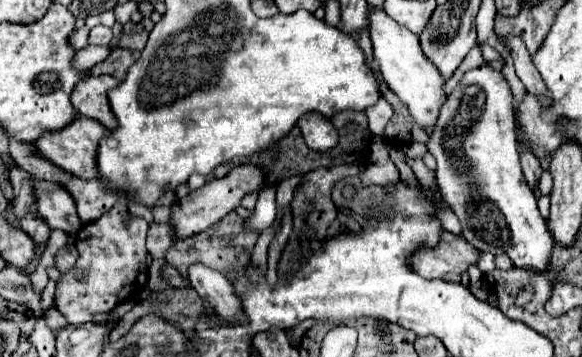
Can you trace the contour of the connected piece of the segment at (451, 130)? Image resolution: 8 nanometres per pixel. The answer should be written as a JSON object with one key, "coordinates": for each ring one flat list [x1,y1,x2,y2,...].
{"coordinates":[[482,63,480,67,466,71,456,89,448,95,426,147,438,161,436,177,440,191,442,197,452,205,456,217,460,219,464,239,474,247,478,247,480,251,490,251,492,255,506,253,512,259,514,267,534,273,546,273,550,269,554,241,550,239,552,233,538,211,536,197,524,181,516,143,518,141,516,141,510,85,500,71,492,69,488,63]]}

